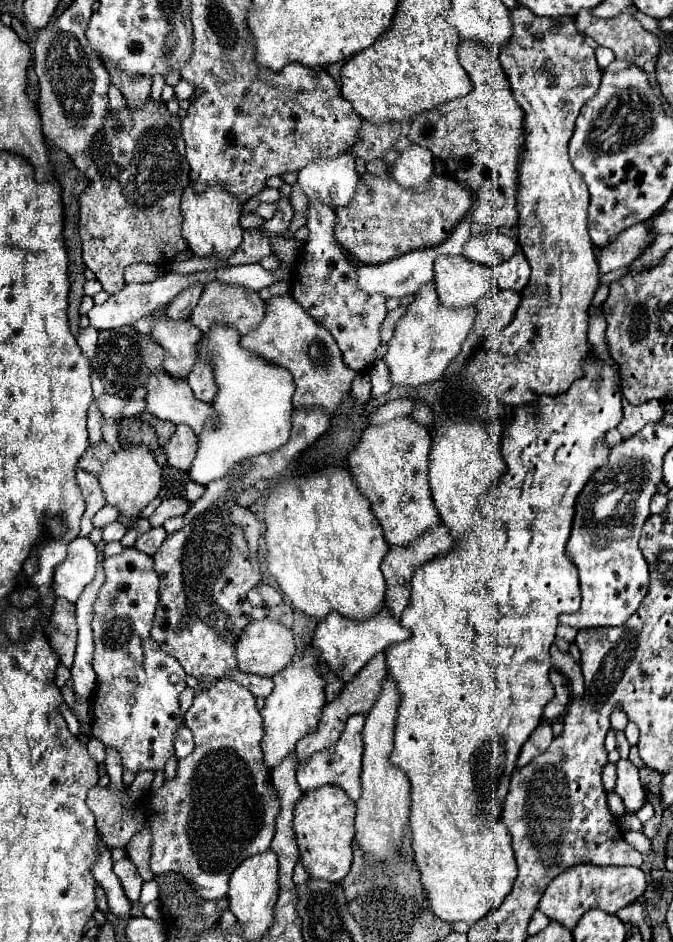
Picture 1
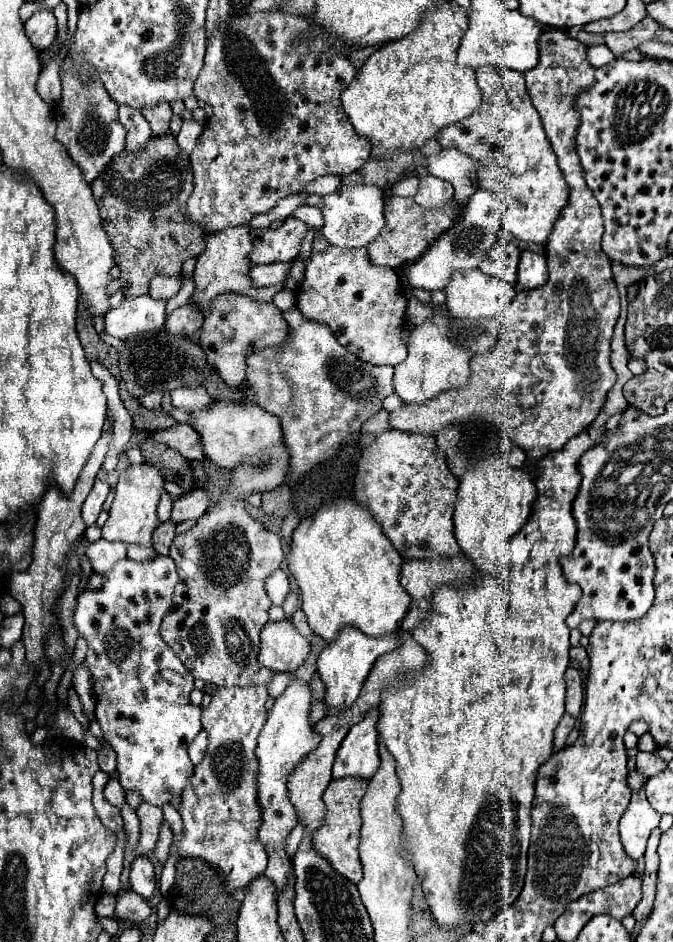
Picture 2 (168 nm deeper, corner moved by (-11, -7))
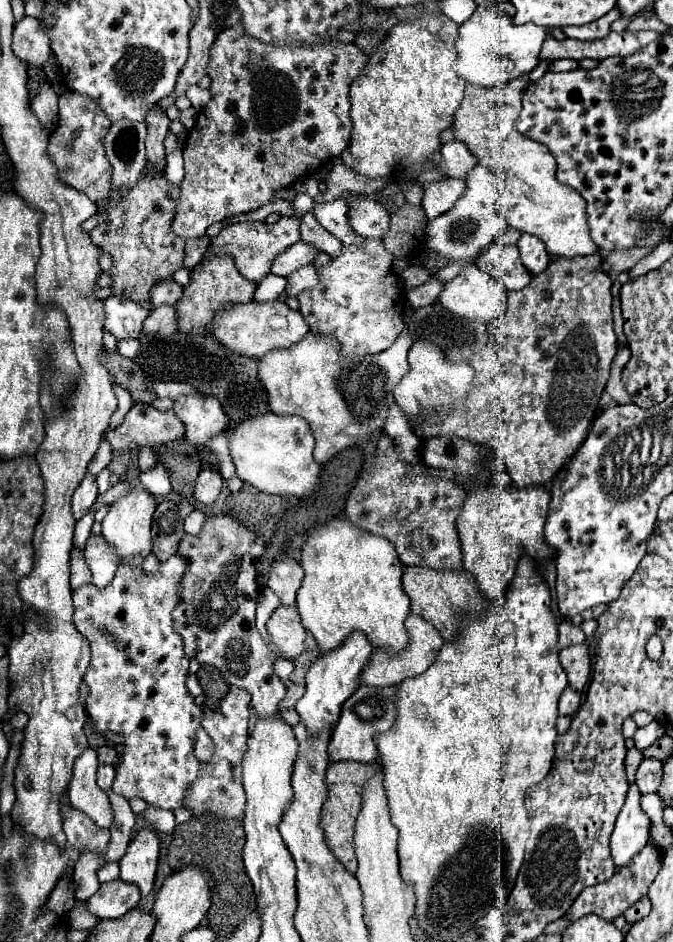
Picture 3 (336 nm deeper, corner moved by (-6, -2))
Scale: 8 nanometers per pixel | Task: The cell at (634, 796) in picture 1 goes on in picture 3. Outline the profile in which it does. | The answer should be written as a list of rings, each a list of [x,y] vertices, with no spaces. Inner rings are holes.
[[[629,785],[625,805],[617,817],[613,835],[611,835],[611,857],[617,867],[623,867],[631,861],[633,855],[649,841],[649,815],[641,809],[641,793],[637,785]]]

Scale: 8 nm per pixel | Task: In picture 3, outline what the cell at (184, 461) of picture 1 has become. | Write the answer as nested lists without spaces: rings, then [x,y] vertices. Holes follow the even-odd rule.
[[[133,405],[125,417],[125,421],[115,429],[115,431],[107,431],[105,437],[109,439],[109,443],[113,445],[115,451],[125,451],[129,449],[129,445],[167,445],[171,441],[181,441],[185,439],[185,425],[181,423],[181,419],[177,419],[177,415],[173,411],[157,411],[151,405]]]

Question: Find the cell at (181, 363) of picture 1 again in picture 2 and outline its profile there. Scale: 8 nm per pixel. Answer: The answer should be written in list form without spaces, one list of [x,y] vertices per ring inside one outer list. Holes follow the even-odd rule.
[[[178,388],[170,392],[170,396],[172,396],[172,404],[186,412],[204,410],[212,404],[212,398],[208,396],[206,388]]]

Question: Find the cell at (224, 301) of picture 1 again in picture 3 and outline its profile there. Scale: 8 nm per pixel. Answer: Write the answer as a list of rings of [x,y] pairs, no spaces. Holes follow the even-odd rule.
[[[249,301],[225,305],[223,309],[219,309],[211,325],[207,327],[207,333],[213,335],[227,351],[245,357],[261,357],[271,349],[291,347],[299,343],[309,333],[309,327],[303,321],[303,315],[299,311],[289,309],[283,301]]]

